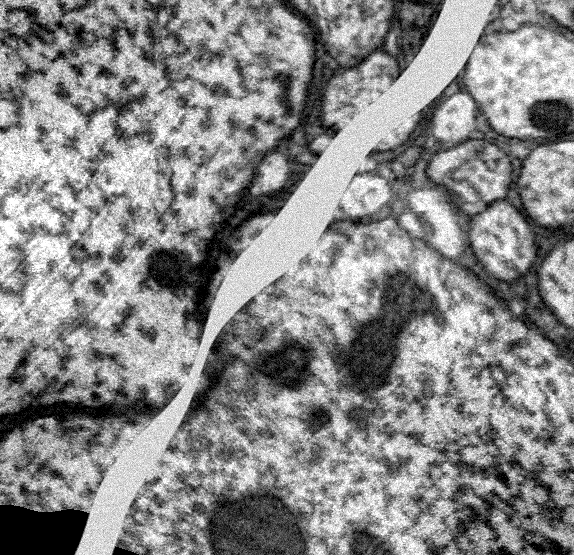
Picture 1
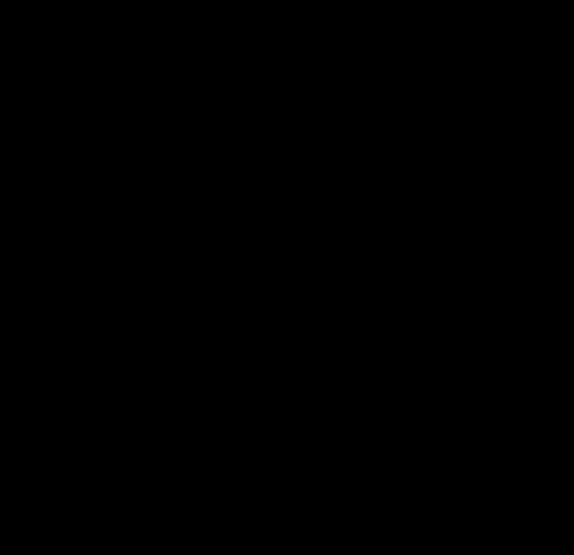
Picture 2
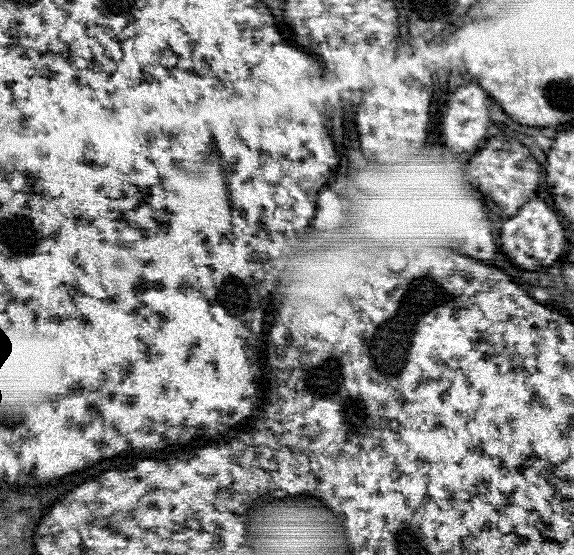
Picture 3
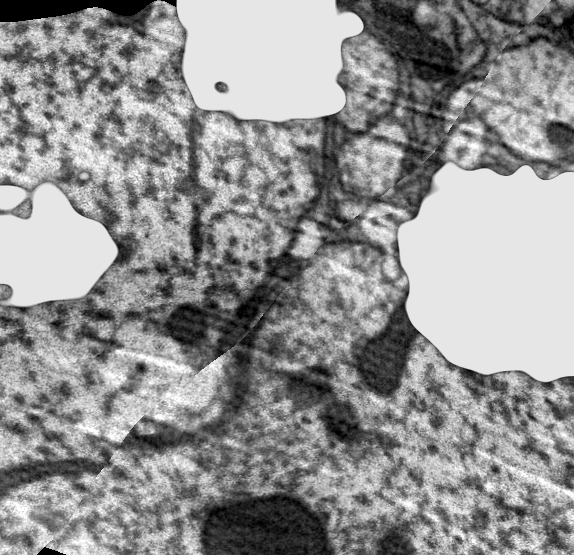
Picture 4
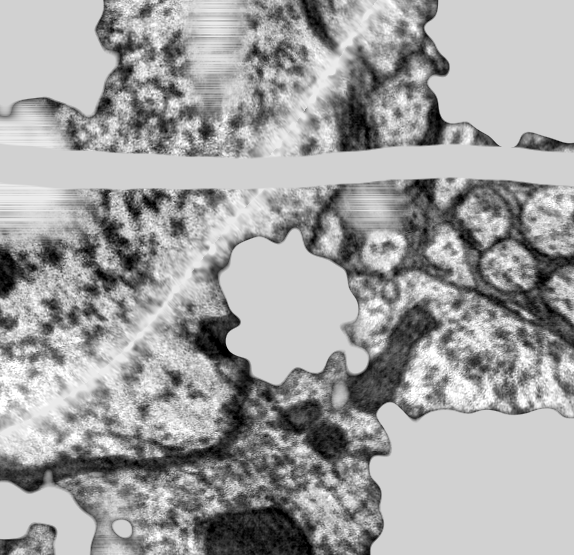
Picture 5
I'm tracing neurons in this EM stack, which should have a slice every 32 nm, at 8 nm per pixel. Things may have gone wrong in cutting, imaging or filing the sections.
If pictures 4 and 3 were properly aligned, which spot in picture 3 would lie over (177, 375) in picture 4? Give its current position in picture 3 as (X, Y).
(229, 347)

